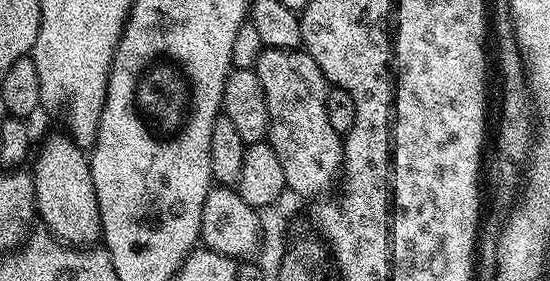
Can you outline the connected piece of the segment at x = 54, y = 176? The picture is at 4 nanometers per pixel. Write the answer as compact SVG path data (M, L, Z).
M71 134L52 135L41 147L39 144L34 163L35 159L36 169L33 169L31 176L36 190L36 214L48 234L77 249L88 249L99 244L102 239L100 210L98 197L94 193L92 164L85 148L76 144Z

